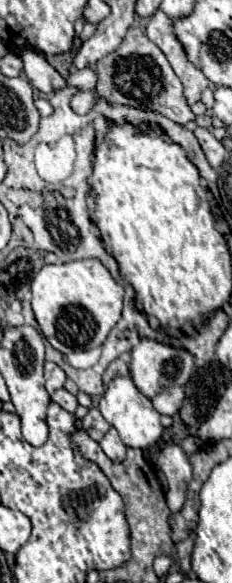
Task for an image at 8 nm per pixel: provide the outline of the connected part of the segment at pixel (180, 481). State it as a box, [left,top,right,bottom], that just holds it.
[156,442,192,512]

